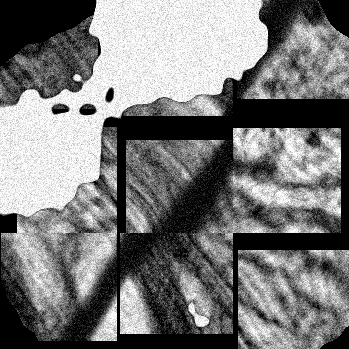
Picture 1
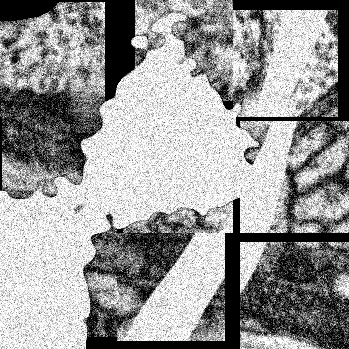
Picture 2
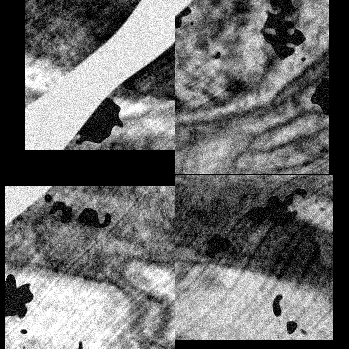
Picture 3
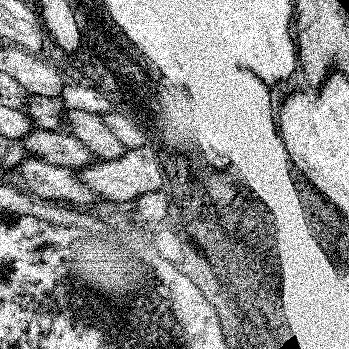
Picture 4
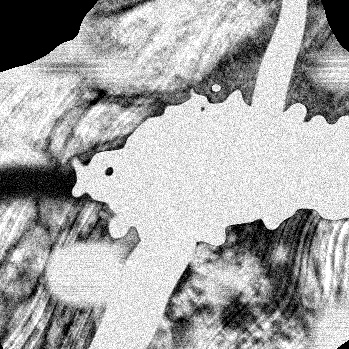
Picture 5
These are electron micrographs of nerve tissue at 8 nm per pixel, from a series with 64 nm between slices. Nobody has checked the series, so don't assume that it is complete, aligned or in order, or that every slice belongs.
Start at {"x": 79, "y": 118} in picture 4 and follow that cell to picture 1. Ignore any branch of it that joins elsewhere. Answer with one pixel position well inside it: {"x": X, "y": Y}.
{"x": 271, "y": 298}

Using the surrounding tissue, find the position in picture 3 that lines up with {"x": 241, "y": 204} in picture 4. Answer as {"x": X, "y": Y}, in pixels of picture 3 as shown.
{"x": 108, "y": 248}

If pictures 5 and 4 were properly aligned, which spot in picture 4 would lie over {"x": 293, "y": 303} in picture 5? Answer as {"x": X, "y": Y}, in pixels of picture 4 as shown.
{"x": 39, "y": 313}

